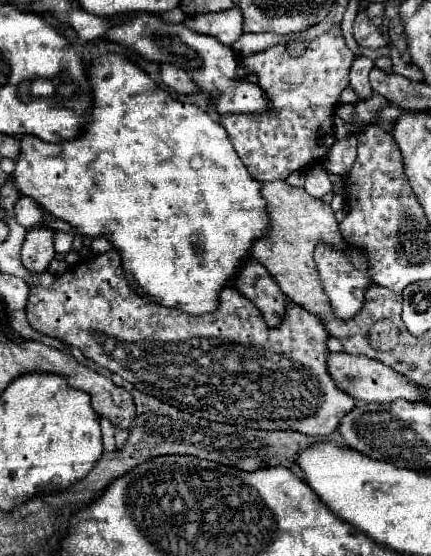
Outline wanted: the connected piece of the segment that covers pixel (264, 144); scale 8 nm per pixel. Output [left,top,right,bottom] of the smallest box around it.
[220,28,354,182]

